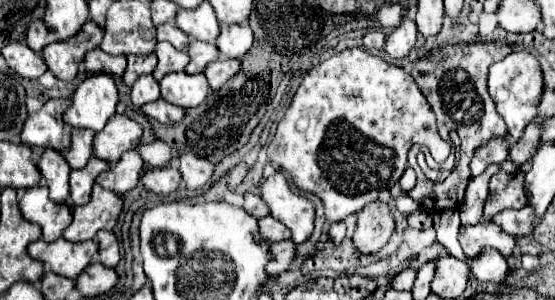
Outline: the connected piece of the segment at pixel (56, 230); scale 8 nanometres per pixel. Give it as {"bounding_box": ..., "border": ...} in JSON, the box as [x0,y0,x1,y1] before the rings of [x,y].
{"bounding_box":[19,186,73,242],"border":[[[35,186],[25,190],[19,208],[25,220],[39,224],[43,230],[43,240],[53,242],[63,236],[63,230],[71,224],[73,212],[67,204],[55,204],[49,200],[49,190],[45,186]]]}

